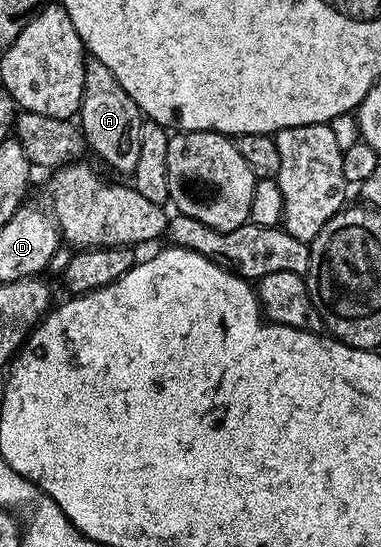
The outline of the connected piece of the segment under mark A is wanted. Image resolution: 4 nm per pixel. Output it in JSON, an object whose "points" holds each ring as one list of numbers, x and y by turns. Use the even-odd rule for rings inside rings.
{"points":[[95,60,85,61,86,84,78,115,78,125,84,132,87,149,92,150,112,170,130,176,138,168,138,156,142,153,142,128,144,113,134,104,130,92,118,84,114,72,106,64]]}

